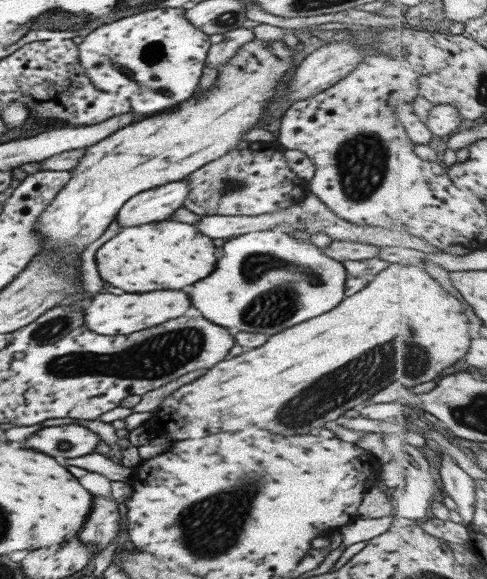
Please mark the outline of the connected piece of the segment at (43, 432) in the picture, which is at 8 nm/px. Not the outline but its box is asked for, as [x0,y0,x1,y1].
[25,423,97,458]

